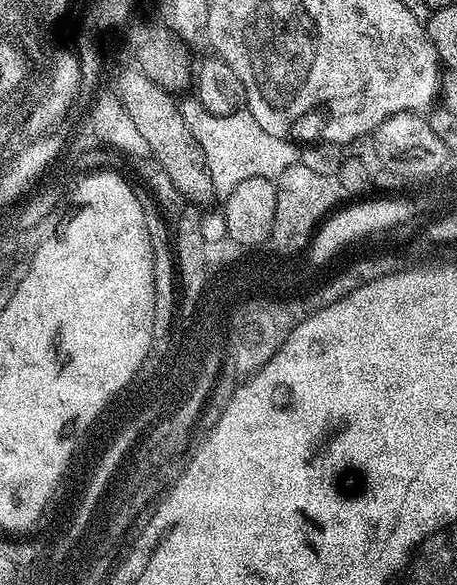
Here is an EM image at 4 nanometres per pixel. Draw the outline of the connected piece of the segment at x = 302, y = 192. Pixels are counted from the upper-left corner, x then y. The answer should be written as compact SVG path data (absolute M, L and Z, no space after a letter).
M295 165L284 169L276 180L276 213L270 230L269 246L279 251L277 254L294 255L302 253L310 244L319 224L339 206L338 199L343 198L337 178L333 174L321 175L310 167Z

